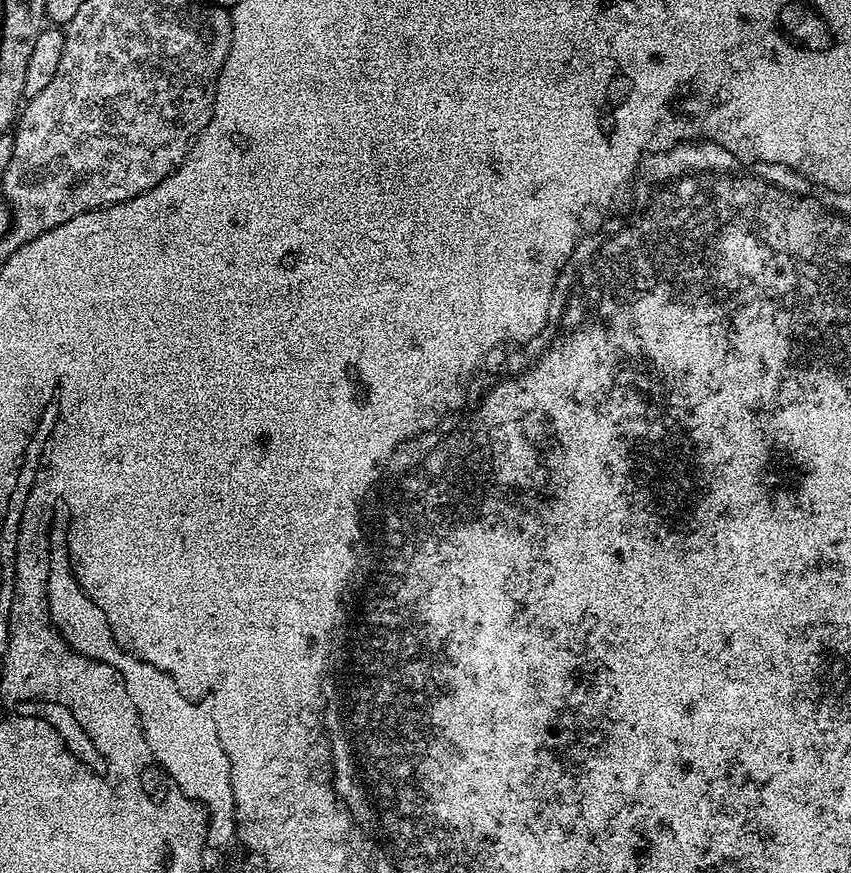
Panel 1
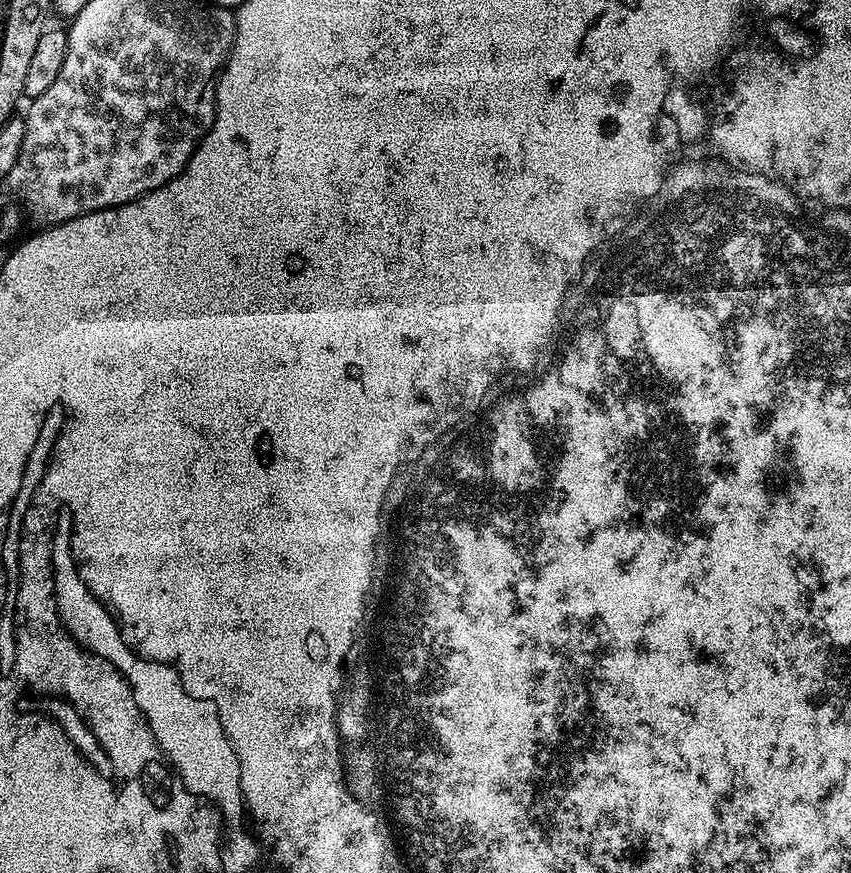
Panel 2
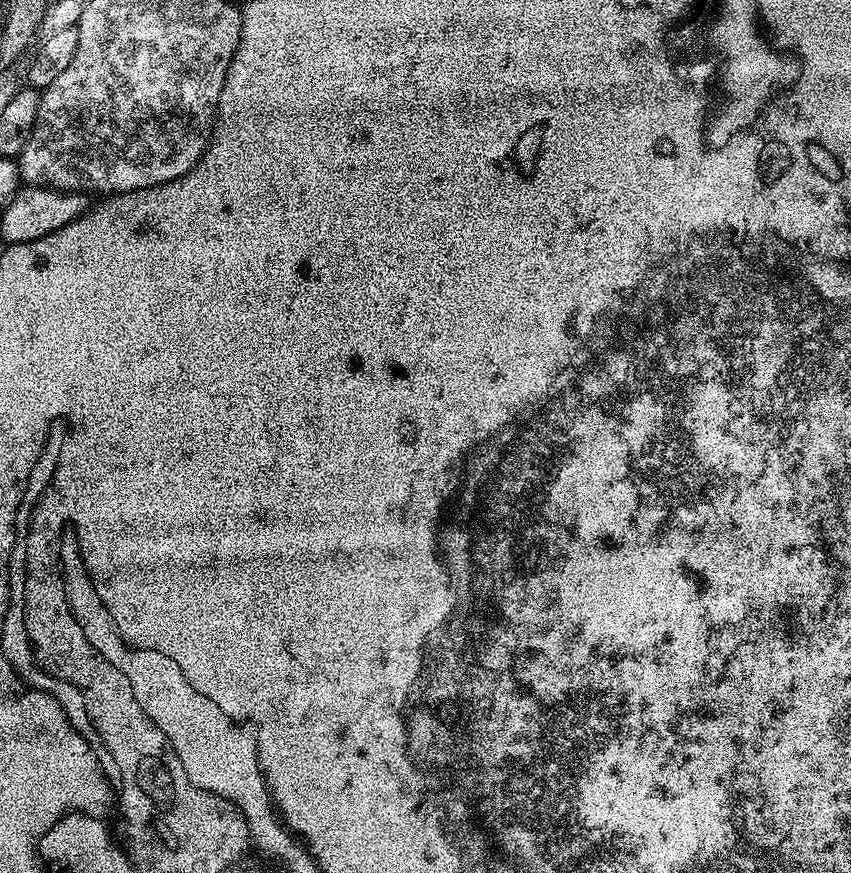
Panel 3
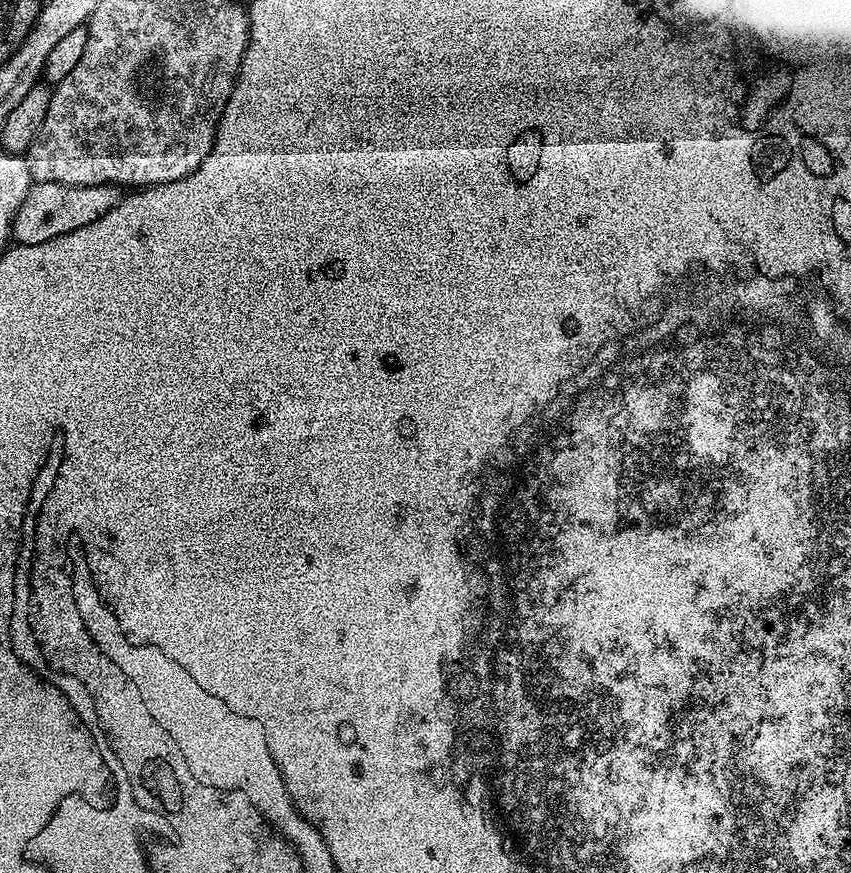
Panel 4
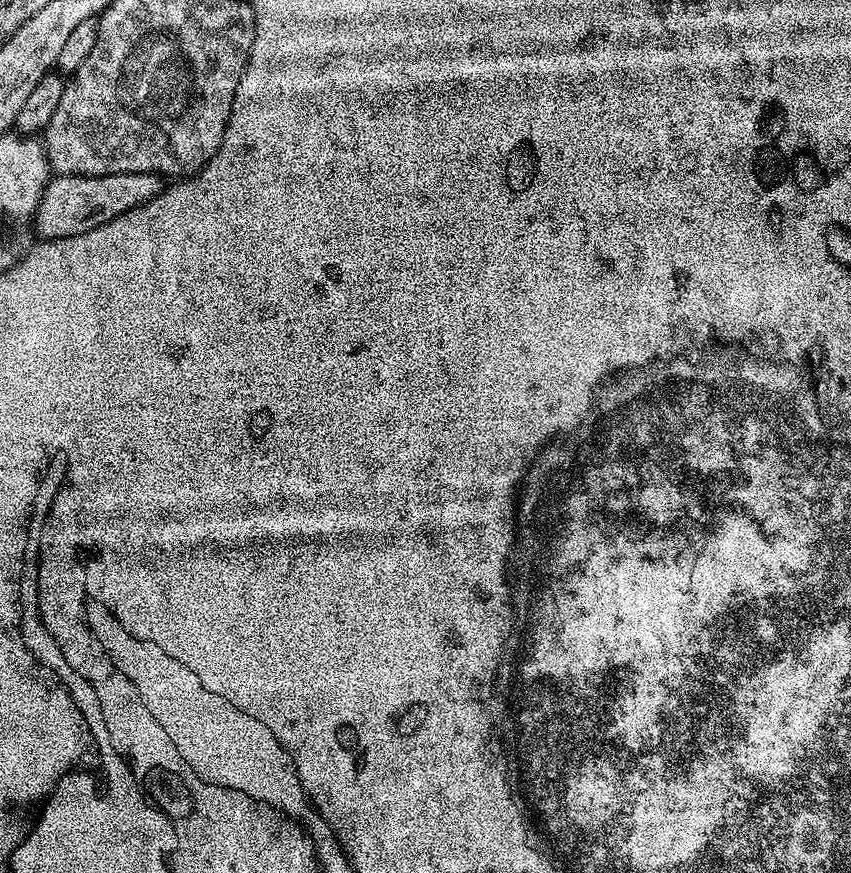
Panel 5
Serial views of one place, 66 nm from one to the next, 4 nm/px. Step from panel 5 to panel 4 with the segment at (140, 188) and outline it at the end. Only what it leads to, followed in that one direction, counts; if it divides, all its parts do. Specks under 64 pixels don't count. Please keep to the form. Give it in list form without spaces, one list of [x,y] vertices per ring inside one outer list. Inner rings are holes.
[[[36,182],[26,194],[26,198],[16,207],[12,215],[10,236],[16,244],[38,246],[38,242],[50,242],[50,238],[58,238],[62,234],[70,234],[70,230],[78,230],[82,226],[90,226],[102,214],[106,214],[122,198],[122,192],[115,184],[99,184],[98,186],[82,186],[81,184],[59,184],[58,182]]]

